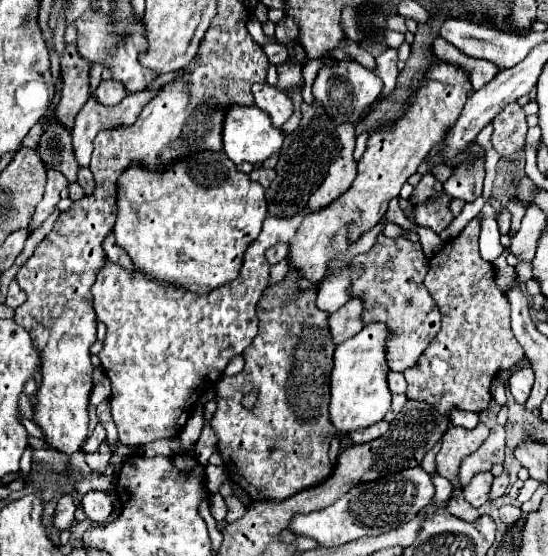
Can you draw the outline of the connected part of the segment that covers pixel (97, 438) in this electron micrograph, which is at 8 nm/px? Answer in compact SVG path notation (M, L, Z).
M98 424L98 426L94 428L94 432L92 432L92 434L86 438L86 442L82 444L80 452L82 452L82 454L92 454L92 452L98 450L98 446L100 446L104 440L106 440L106 430L102 428L102 424Z

